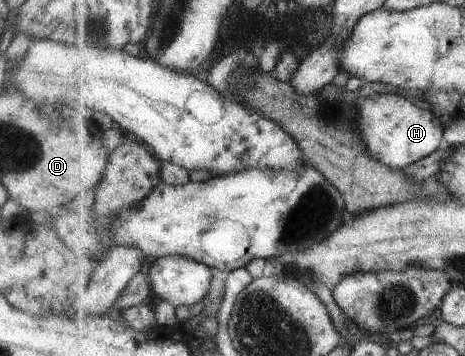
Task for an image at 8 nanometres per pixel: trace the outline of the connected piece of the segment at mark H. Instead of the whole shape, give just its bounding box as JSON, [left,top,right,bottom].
[359,92,444,170]

